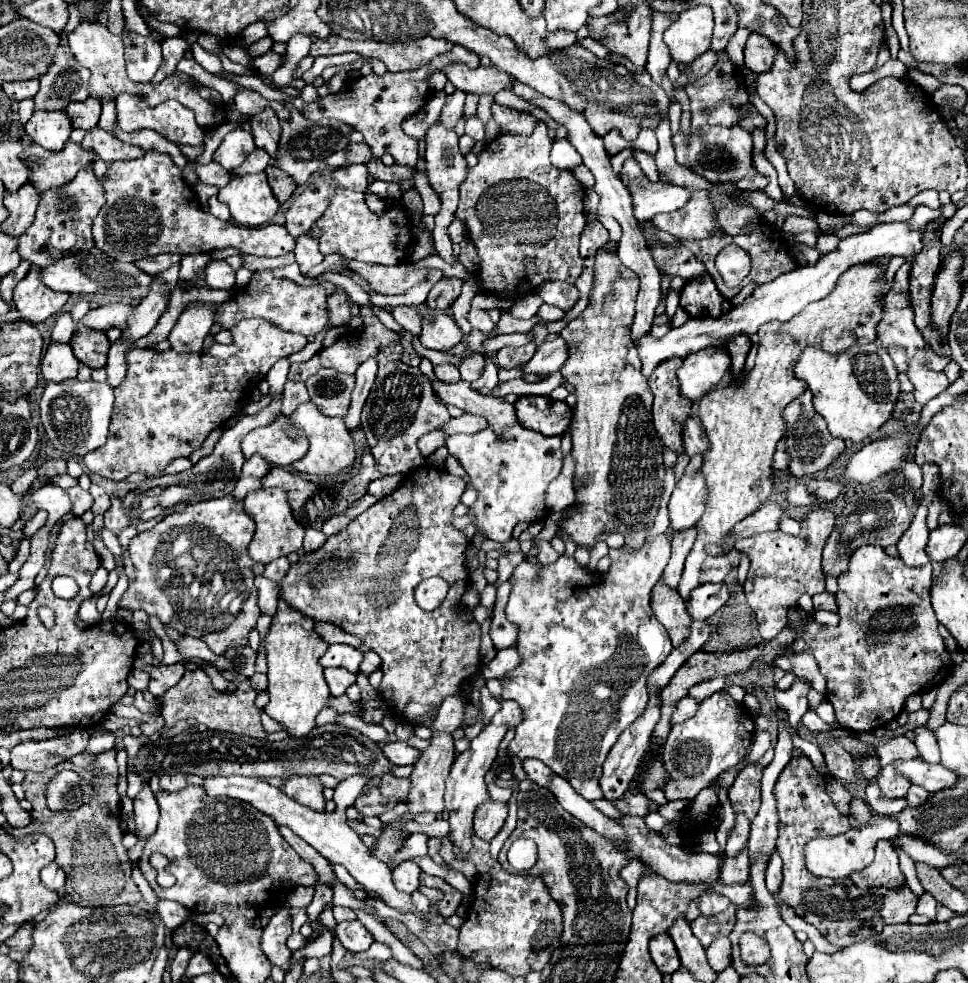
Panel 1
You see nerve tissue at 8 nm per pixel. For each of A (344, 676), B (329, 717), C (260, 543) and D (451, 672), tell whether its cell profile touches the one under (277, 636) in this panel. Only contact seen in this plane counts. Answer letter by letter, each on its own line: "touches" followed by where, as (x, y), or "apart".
A: touches (326, 681)
B: touches (317, 715)
C: apart
D: touches (297, 610)

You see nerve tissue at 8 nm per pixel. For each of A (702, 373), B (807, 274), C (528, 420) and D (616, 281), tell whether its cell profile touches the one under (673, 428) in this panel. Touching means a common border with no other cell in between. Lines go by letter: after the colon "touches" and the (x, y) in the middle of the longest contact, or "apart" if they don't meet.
A: touches (679, 386)
B: touches (663, 361)
C: apart
D: touches (651, 413)

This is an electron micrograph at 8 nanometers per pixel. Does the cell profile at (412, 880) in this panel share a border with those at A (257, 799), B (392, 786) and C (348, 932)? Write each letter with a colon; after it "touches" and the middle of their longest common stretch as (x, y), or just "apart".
A: touches (395, 885)
B: apart
C: apart

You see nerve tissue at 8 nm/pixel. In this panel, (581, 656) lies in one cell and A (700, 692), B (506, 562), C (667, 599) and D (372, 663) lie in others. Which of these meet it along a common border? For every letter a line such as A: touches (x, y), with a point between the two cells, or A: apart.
A: apart
B: touches (513, 569)
C: touches (657, 618)
D: apart

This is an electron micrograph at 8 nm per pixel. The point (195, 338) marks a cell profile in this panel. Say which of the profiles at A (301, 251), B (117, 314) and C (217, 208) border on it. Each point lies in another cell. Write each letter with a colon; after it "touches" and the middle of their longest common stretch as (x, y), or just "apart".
A: apart
B: apart
C: apart

